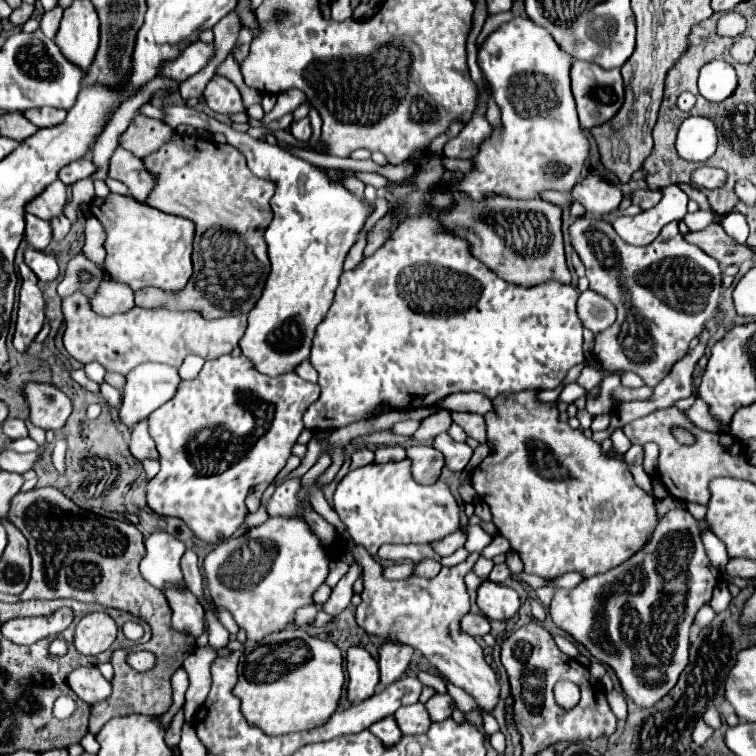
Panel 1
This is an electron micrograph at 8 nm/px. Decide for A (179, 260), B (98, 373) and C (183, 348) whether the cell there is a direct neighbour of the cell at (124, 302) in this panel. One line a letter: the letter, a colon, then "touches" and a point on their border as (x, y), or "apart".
A: touches (119, 281)
B: apart
C: touches (105, 315)

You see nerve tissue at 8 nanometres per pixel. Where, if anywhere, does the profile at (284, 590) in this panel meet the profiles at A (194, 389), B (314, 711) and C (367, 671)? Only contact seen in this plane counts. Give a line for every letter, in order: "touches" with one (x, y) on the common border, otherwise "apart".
A: touches (227, 539)
B: touches (270, 633)
C: apart

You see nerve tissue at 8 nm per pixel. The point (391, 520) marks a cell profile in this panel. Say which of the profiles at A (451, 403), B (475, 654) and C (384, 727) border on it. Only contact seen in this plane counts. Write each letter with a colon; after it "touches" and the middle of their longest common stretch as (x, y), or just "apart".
A: apart
B: touches (365, 550)
C: apart

